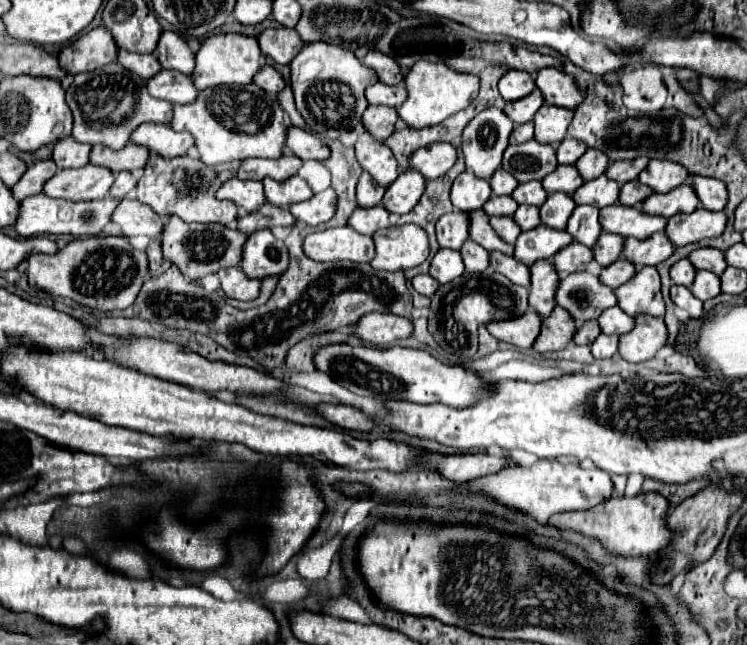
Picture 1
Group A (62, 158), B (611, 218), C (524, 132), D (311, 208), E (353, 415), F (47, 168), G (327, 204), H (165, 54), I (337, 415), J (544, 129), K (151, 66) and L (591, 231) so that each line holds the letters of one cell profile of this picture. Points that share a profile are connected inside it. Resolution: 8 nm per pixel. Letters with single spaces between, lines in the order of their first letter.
A
B
C
D G
E I
F
H
J
K
L

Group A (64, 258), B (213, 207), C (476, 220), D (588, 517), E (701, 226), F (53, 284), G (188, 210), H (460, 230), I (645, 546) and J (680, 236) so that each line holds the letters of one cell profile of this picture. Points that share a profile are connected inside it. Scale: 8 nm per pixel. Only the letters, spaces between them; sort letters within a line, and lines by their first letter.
A F
B G
C
D I
E J
H

